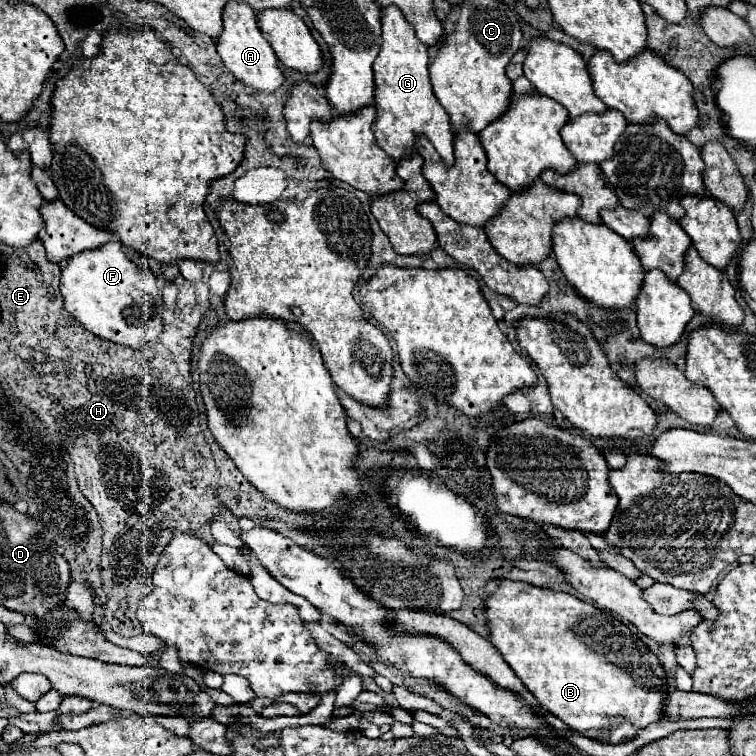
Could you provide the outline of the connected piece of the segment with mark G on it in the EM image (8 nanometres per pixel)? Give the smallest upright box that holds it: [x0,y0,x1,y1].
[374,4,454,164]

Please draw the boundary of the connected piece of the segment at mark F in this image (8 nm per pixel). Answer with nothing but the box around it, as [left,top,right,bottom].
[60,242,162,348]

